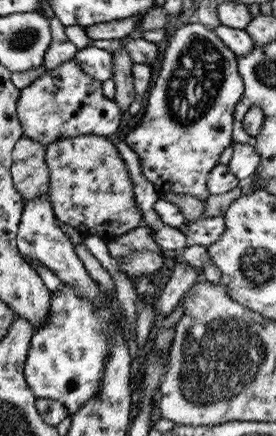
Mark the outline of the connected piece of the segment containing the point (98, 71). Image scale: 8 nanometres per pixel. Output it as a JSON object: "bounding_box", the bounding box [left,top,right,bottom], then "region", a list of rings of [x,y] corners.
{"bounding_box":[73,43,113,82],"region":[[[84,43],[80,49],[76,49],[73,57],[86,76],[100,82],[113,77],[112,58],[108,51],[88,43]]]}

